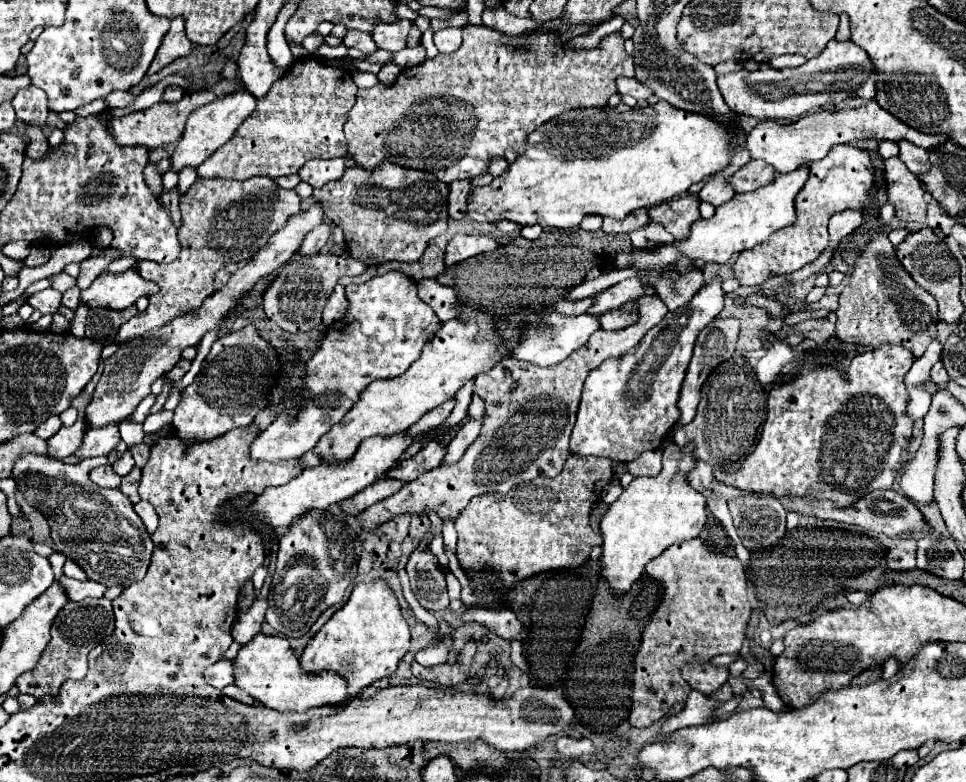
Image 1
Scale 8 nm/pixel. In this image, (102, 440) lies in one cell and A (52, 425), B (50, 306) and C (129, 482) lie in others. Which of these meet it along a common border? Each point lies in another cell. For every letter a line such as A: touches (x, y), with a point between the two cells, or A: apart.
A: apart
B: apart
C: apart

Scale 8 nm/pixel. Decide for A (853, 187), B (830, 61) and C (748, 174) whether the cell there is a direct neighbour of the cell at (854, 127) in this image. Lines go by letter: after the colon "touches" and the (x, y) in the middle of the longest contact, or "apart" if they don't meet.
A: touches (828, 151)
B: touches (810, 112)
C: touches (766, 163)

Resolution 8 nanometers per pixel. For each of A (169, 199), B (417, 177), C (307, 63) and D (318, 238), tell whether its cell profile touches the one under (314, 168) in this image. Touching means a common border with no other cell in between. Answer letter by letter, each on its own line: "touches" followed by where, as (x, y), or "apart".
A: apart
B: touches (333, 179)
C: touches (321, 158)
D: apart

